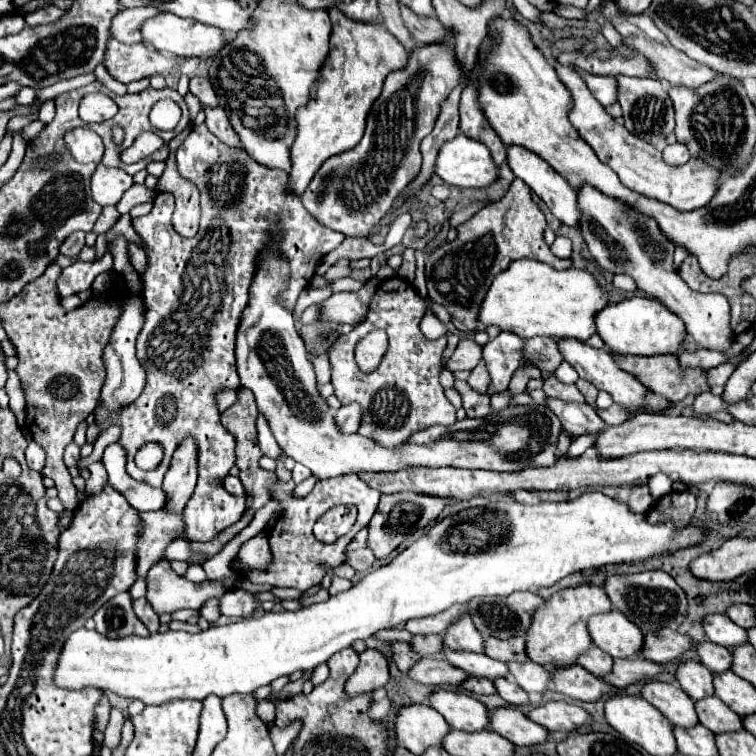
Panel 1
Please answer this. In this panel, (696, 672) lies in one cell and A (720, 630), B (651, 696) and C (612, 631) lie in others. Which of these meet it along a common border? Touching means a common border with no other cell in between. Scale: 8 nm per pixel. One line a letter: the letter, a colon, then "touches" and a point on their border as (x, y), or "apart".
A: apart
B: touches (685, 691)
C: apart

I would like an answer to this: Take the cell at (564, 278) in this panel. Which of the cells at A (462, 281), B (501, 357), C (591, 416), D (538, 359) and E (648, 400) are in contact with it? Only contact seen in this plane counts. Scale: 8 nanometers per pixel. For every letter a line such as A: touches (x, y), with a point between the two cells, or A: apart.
A: touches (505, 269)
B: touches (514, 333)
C: apart
D: touches (541, 335)
E: touches (571, 337)

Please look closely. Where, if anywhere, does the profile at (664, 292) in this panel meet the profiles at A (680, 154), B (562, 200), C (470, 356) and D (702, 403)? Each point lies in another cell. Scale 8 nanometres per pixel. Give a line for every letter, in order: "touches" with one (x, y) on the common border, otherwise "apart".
A: apart
B: touches (576, 206)
C: apart
D: apart

